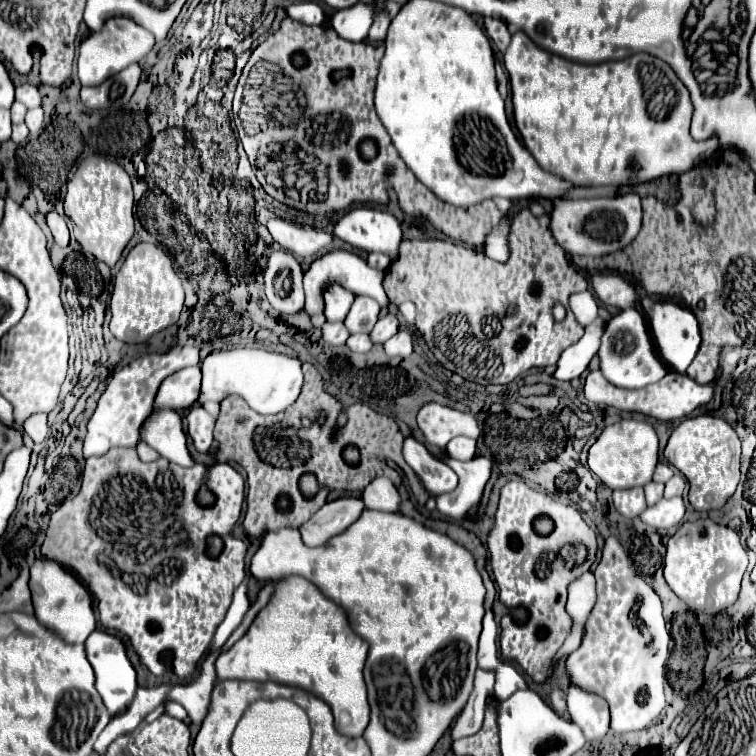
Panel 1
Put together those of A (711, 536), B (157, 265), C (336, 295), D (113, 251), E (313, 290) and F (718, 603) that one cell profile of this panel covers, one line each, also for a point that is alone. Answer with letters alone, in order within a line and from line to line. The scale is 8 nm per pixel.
A F
B
C
D
E

